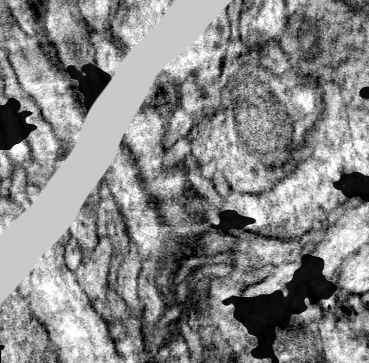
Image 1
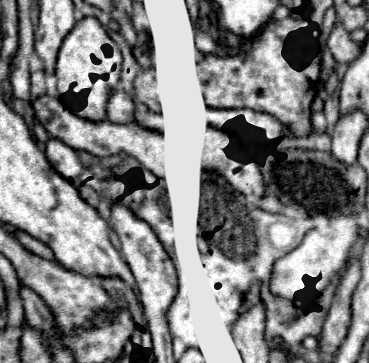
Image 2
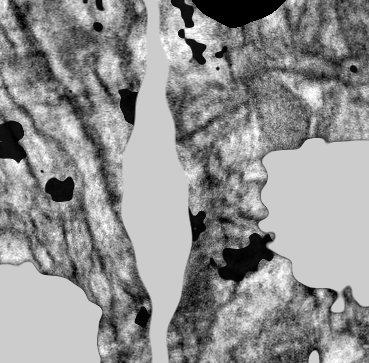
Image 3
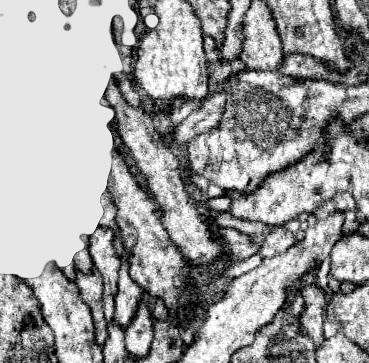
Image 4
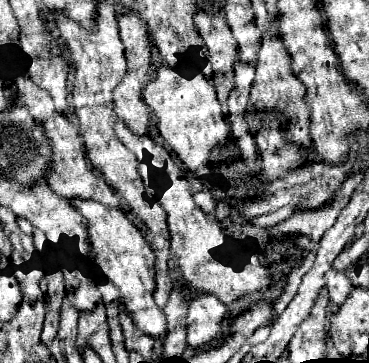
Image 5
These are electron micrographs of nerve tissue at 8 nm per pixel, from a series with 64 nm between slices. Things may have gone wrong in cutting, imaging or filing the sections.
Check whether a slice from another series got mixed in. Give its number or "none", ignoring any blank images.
2

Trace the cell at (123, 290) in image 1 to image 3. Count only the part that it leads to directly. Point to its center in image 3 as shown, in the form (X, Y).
(100, 284)

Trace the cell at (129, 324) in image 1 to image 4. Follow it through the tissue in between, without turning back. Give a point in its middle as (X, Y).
(117, 361)

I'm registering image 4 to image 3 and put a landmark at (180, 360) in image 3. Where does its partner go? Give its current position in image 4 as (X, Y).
(173, 360)

